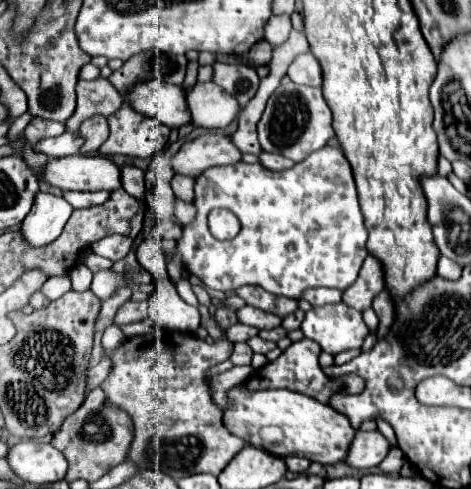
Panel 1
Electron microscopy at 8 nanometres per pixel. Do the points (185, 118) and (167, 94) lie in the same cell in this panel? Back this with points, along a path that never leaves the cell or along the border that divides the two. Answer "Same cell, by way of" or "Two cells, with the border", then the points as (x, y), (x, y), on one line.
Same cell, by way of (170, 110)

